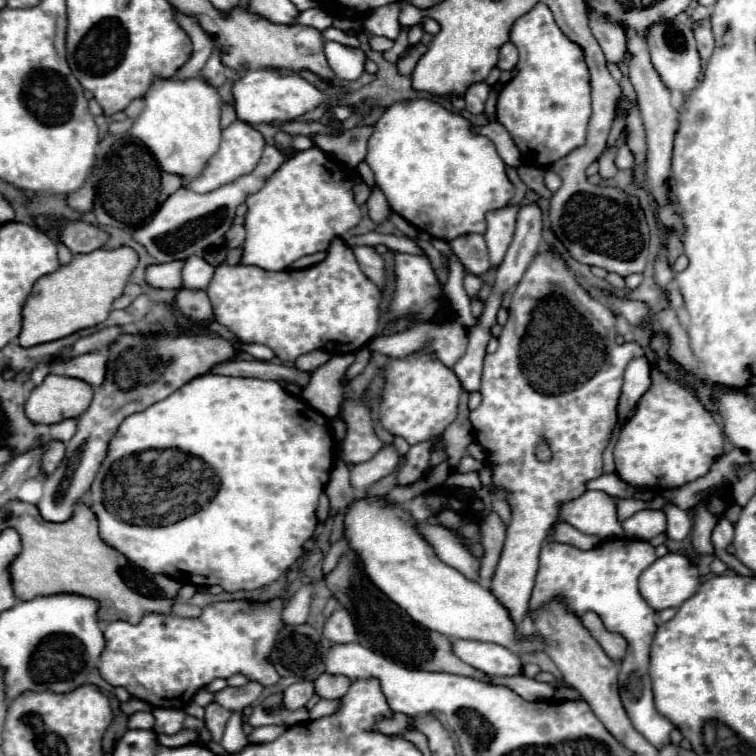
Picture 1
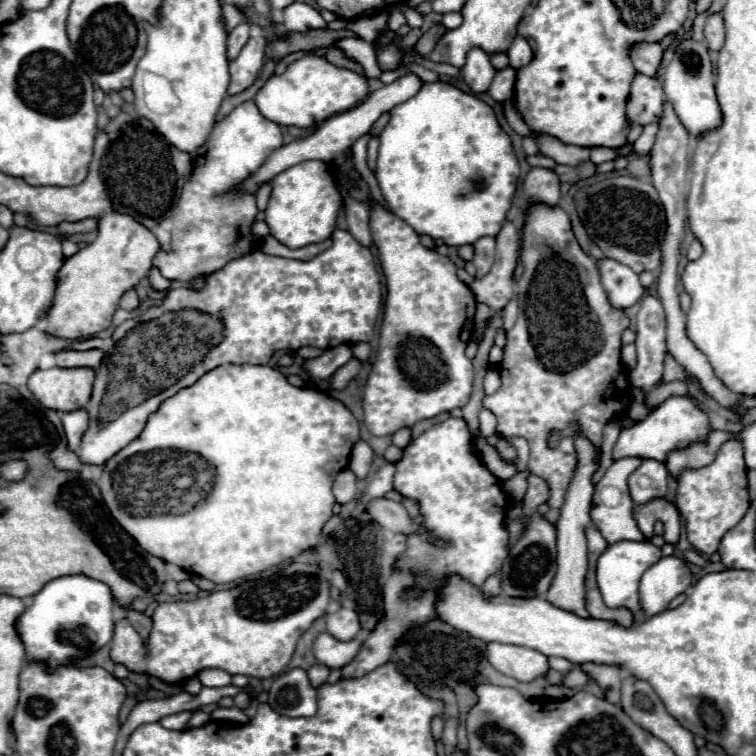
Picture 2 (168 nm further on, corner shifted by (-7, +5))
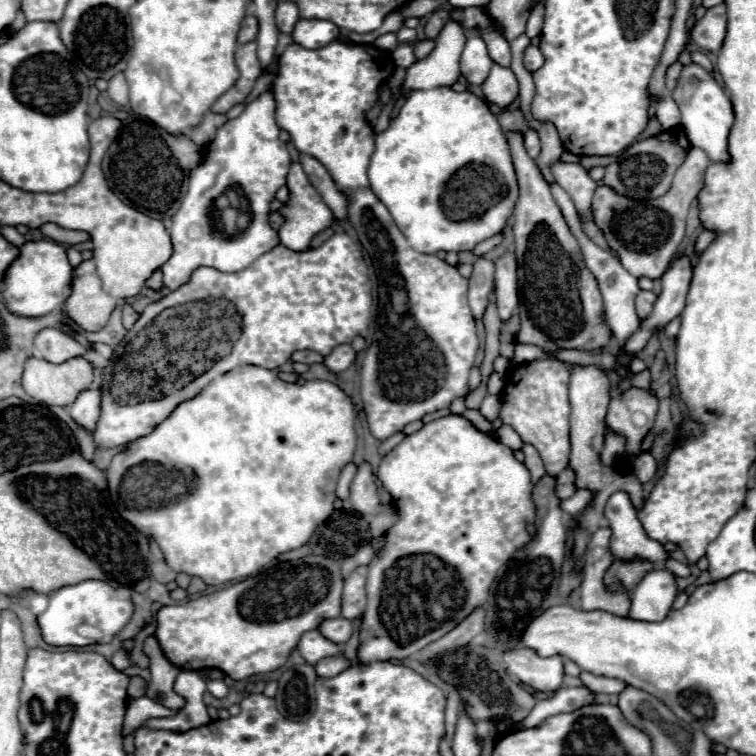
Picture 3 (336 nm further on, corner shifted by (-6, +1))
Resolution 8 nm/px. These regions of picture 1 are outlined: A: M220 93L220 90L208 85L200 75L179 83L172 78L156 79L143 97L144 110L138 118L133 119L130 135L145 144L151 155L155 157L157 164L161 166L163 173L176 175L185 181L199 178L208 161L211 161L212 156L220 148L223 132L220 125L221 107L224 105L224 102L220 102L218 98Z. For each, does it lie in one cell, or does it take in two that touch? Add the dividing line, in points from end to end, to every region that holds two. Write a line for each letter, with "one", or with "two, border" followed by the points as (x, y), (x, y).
A: one

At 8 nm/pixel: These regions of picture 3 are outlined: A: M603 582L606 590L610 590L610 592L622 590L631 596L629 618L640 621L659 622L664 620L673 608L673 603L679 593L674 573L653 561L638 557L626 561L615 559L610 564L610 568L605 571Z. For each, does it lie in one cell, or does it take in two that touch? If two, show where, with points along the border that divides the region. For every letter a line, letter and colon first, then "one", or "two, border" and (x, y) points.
A: two, border (659, 566), (652, 568), (629, 594)

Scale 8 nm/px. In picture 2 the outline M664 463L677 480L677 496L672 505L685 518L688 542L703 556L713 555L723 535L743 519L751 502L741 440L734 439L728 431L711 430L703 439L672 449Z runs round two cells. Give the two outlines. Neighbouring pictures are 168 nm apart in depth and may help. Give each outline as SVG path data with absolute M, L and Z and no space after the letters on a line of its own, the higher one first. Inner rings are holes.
M711 430L703 439L696 439L687 446L672 449L667 454L665 466L675 478L679 477L686 468L700 469L713 462L716 450L727 440L734 440L728 431Z
M734 439L719 446L709 465L700 469L686 468L676 477L677 496L672 505L685 518L688 542L703 556L709 557L718 551L723 535L746 515L751 502L747 475L743 444Z

